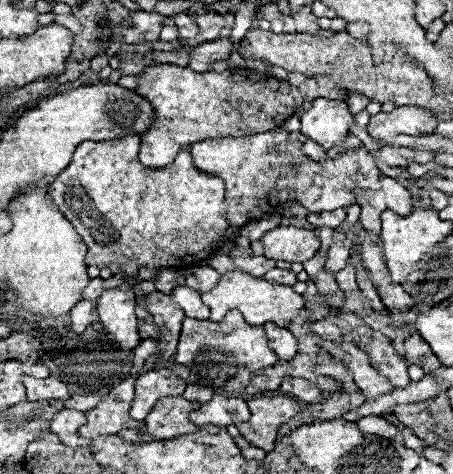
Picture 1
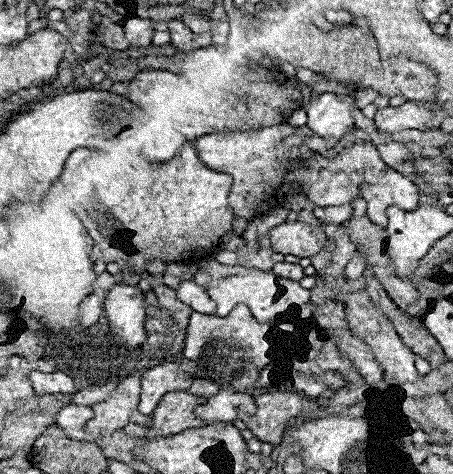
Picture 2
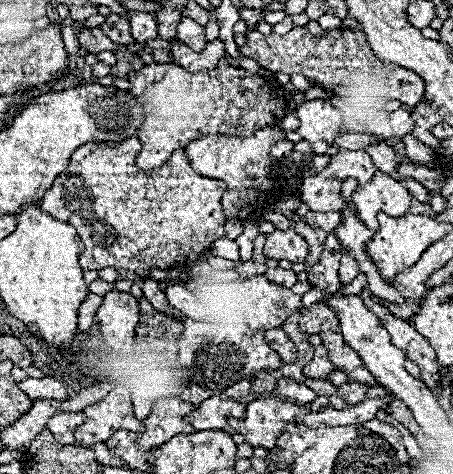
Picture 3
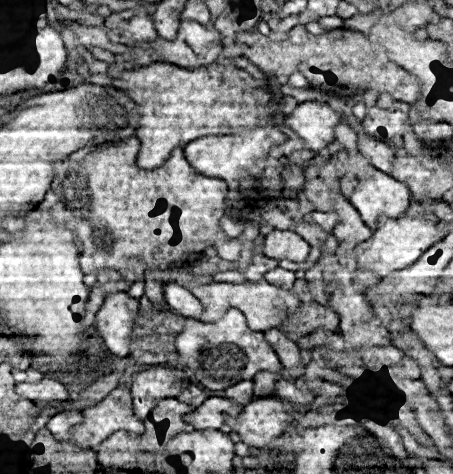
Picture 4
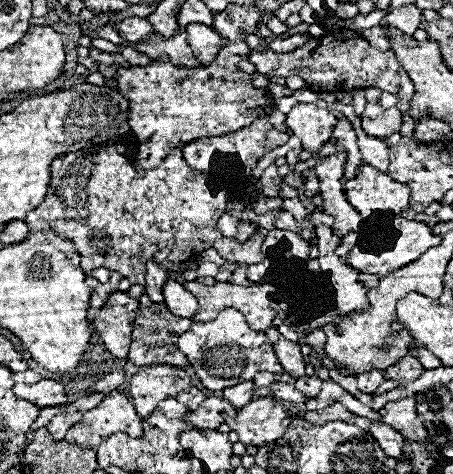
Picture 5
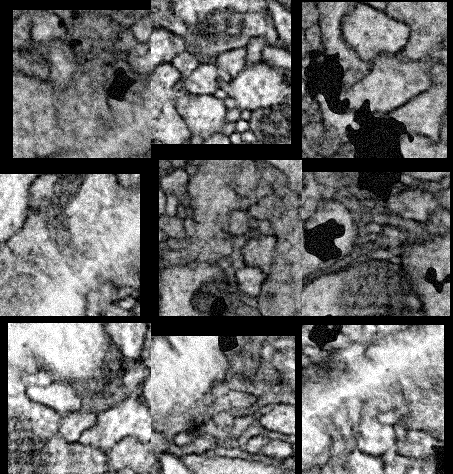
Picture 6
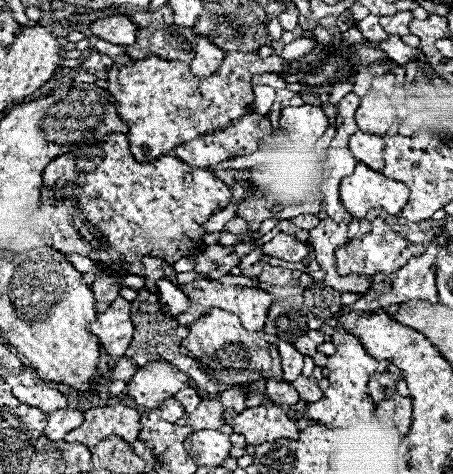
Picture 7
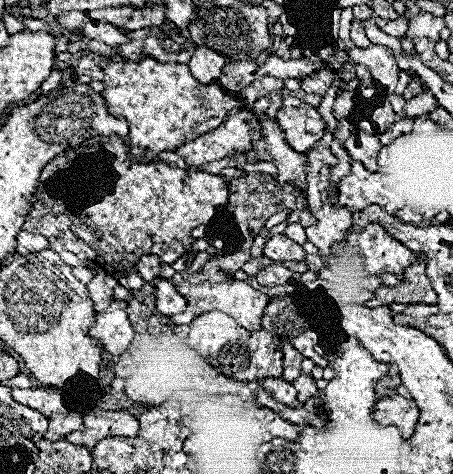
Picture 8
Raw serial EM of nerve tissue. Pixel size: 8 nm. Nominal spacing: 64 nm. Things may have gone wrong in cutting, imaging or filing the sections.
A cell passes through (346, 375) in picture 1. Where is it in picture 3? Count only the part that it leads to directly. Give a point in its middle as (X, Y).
(320, 367)

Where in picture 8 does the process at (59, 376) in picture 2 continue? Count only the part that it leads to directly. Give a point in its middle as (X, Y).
(36, 399)

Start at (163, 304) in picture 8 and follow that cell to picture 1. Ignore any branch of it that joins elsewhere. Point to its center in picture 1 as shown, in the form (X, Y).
(189, 299)

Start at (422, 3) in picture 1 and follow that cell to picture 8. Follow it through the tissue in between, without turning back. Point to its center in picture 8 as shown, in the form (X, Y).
(400, 27)

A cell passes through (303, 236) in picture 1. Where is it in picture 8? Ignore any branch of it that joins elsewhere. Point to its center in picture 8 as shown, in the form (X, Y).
(278, 248)

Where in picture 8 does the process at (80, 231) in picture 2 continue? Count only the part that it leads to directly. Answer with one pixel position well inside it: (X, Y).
(35, 306)

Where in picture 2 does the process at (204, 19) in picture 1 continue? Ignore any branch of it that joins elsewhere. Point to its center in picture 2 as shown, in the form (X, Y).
(201, 26)

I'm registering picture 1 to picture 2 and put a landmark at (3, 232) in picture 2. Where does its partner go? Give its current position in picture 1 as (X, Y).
(8, 224)

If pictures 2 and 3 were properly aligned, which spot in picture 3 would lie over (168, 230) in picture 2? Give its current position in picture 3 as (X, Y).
(161, 236)

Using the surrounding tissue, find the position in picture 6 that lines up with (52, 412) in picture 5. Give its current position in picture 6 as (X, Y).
(66, 414)

